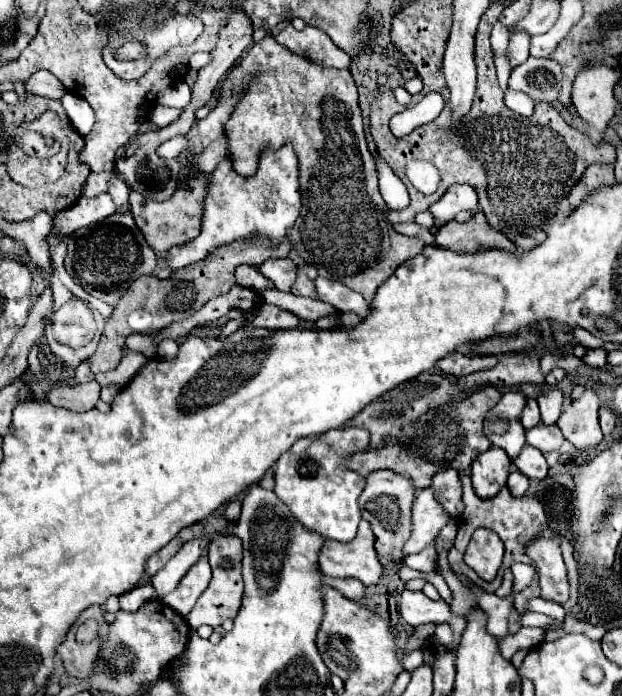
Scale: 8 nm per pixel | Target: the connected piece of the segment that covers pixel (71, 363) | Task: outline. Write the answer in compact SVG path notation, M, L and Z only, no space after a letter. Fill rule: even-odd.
M50 327L46 329L46 339L48 339L48 347L50 347L50 351L60 359L60 363L64 365L64 367L68 367L68 369L76 369L82 361L86 361L92 353L94 353L94 349L96 349L96 341L92 341L90 345L86 345L86 347L80 347L80 349L70 349L70 347L66 347L66 345L60 345L54 337L52 337L52 331L50 331Z

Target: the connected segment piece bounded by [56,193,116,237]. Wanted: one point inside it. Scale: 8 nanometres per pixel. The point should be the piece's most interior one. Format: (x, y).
(89, 210)

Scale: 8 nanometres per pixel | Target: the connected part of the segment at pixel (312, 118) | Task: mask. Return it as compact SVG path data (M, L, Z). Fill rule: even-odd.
M266 35L228 73L222 87L246 87L244 99L224 125L234 171L252 177L266 147L280 149L290 141L298 157L302 211L286 235L288 243L304 263L320 269L320 277L340 281L372 301L378 287L424 245L400 235L388 221L390 207L380 195L352 73L314 63Z

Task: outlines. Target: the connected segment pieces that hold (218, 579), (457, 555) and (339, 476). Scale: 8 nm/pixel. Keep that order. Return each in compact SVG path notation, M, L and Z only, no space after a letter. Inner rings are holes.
M216 535L210 541L208 549L208 561L212 565L212 581L208 589L200 595L194 609L188 615L188 625L192 629L198 629L200 625L222 625L224 619L234 619L240 611L242 593L244 593L244 581L242 581L242 541L236 535Z
M460 475L460 483L462 483L462 501L464 501L464 511L462 515L456 517L456 523L458 523L458 541L454 543L454 547L450 549L448 553L448 561L450 561L450 567L454 569L454 573L462 573L466 575L470 581L474 581L478 587L482 587L484 591L488 593L494 593L500 583L502 583L502 577L504 577L504 571L510 569L512 563L530 563L532 565L532 559L528 559L526 553L522 553L522 547L524 543L528 543L542 527L546 527L546 515L544 515L544 507L540 505L540 501L536 497L512 497L510 491L504 487L502 489L502 495L496 495L492 499L480 499L474 489L472 489L472 483L470 483L470 477L468 475ZM478 527L486 527L486 529L492 529L494 533L498 533L498 537L502 539L504 547L506 547L506 557L504 557L504 565L500 569L500 577L496 577L492 583L480 579L476 575L474 569L470 569L466 563L464 563L464 551L470 543L470 537L472 533L478 529Z
M348 427L348 429L332 429L328 433L324 433L322 437L306 437L306 439L298 439L286 453L282 453L282 457L276 463L276 471L274 471L274 493L286 503L286 507L290 509L292 517L306 527L312 533L318 533L326 539L336 539L336 541L352 541L360 523L360 507L358 507L358 497L364 491L364 477L358 477L358 473L350 471L344 463L342 457L352 455L360 449L364 449L370 441L370 435L366 435L366 431L358 429L358 427Z

